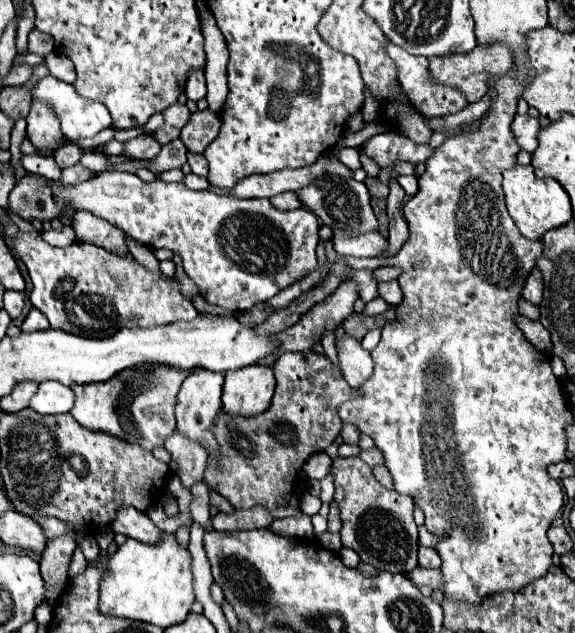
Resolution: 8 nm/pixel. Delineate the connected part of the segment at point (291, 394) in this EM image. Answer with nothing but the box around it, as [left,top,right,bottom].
[204,352,356,518]

